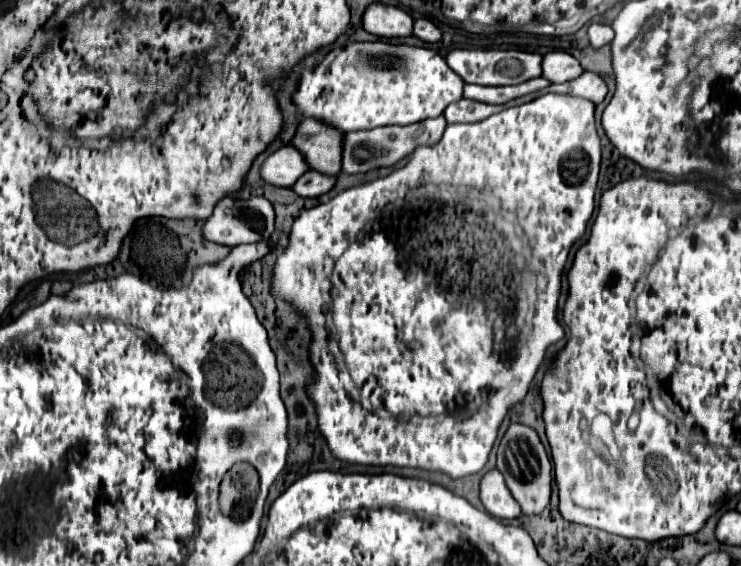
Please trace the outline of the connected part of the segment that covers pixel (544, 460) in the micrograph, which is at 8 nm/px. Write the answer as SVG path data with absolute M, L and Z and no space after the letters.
M510 424L504 432L498 446L498 462L496 468L504 474L506 486L510 488L516 502L522 506L522 514L540 514L550 502L550 480L552 480L552 464L548 454L536 434L534 428L524 424Z

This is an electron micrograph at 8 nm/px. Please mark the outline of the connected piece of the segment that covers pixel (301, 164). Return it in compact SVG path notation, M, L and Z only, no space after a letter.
M284 146L276 150L260 168L262 178L274 186L292 186L304 172L308 172L308 164L298 148Z

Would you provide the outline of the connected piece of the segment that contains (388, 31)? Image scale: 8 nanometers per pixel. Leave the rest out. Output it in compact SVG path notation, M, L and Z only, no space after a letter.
M372 4L364 12L364 30L380 38L408 38L412 36L412 16L402 8Z

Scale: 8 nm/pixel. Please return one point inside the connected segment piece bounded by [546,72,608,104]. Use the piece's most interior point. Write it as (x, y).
(590, 86)

